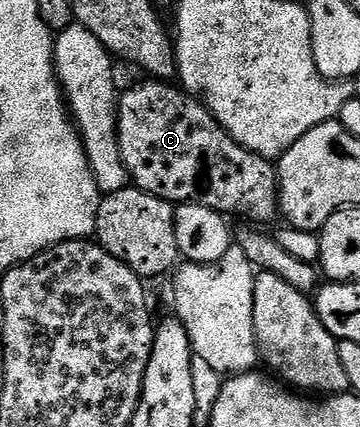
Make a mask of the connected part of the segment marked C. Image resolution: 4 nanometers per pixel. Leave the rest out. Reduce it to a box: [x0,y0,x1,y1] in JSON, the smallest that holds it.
[116,80,280,224]

